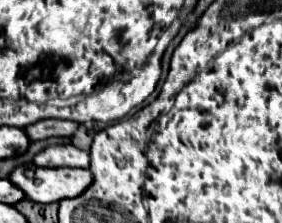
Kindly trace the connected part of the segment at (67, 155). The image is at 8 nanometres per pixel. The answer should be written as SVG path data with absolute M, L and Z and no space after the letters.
M71 144L51 146L39 152L33 164L37 168L89 168L89 154Z

